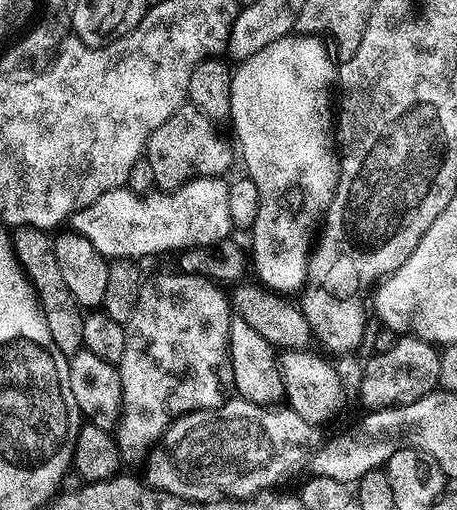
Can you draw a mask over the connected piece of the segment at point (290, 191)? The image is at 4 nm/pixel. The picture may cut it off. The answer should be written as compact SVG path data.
M291 34L264 46L256 54L252 54L247 60L241 61L233 69L232 75L232 98L230 99L229 123L234 123L234 136L238 139L238 144L242 147L242 160L246 163L245 175L256 186L258 191L258 209L256 218L252 225L254 232L254 252L252 248L252 272L256 275L257 283L264 288L269 288L271 292L279 294L294 294L301 289L306 280L306 261L312 251L312 237L323 219L326 208L330 204L330 198L334 195L338 185L338 162L336 155L336 136L332 131L332 100L330 104L330 92L332 96L332 85L336 80L336 60L332 55L331 49L326 49L327 41L318 34Z

